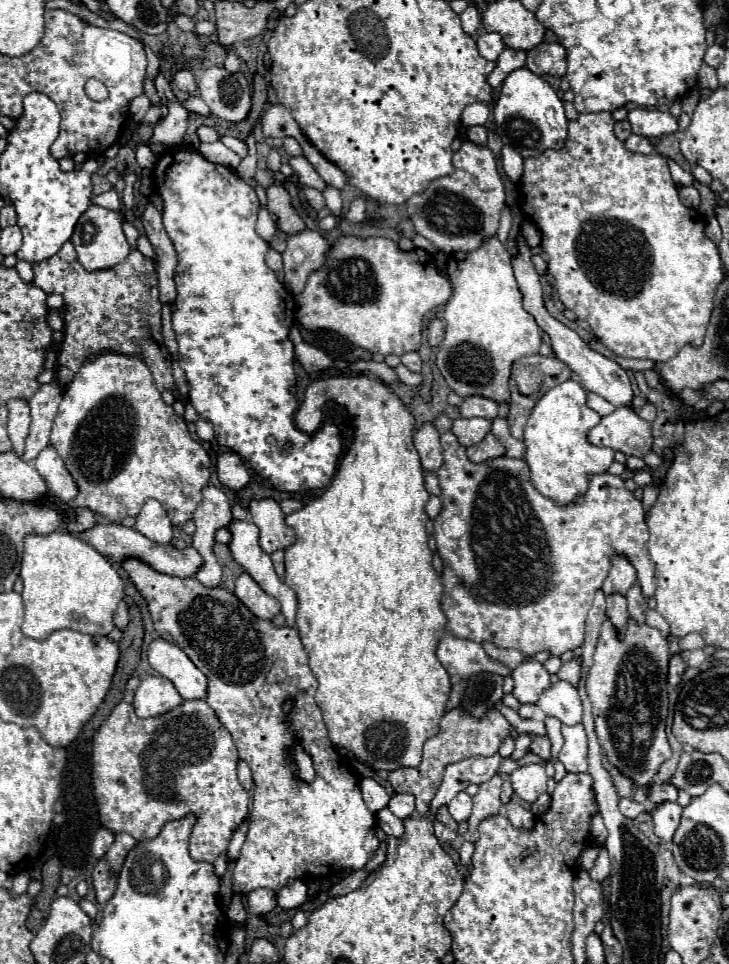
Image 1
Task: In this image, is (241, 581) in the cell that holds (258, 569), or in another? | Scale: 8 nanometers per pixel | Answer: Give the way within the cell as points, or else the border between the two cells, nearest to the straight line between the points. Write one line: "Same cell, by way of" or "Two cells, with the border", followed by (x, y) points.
Two cells, with the border (245, 571), (254, 578), (258, 586), (266, 594), (273, 596), (280, 602), (281, 613)

